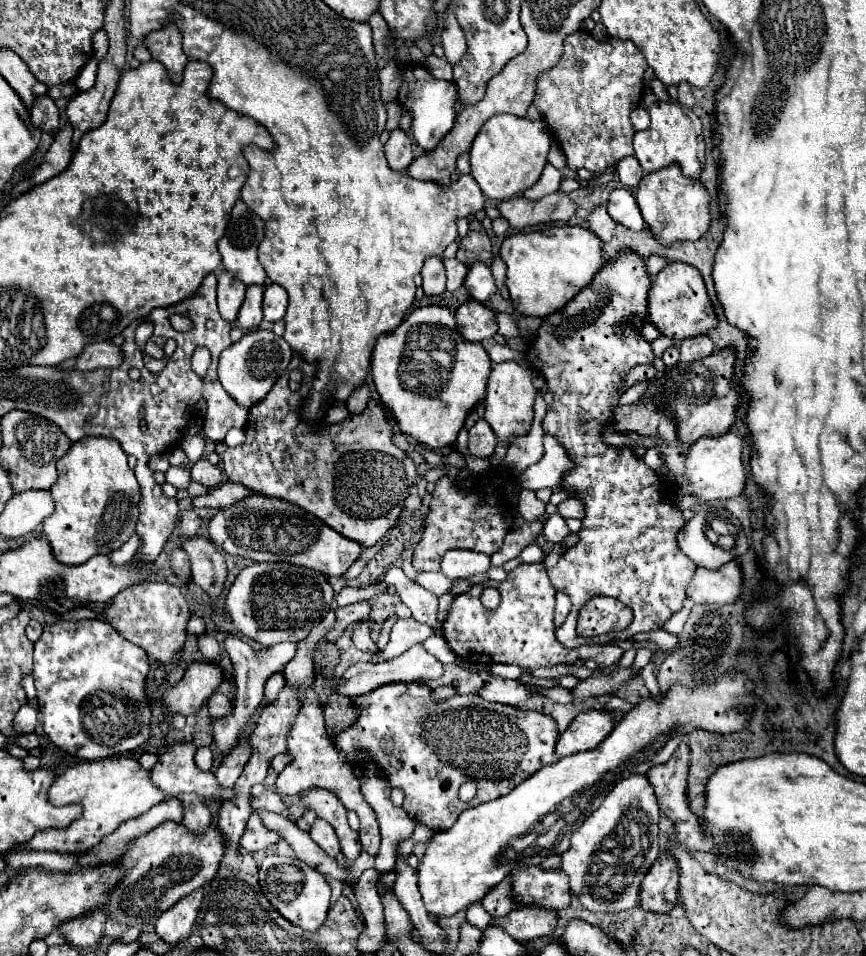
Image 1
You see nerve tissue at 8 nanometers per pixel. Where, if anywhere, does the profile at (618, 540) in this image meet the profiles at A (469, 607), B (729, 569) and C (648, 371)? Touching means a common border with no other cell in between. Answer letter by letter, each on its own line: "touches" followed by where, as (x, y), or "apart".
A: touches (575, 647)
B: touches (687, 585)
C: touches (628, 373)

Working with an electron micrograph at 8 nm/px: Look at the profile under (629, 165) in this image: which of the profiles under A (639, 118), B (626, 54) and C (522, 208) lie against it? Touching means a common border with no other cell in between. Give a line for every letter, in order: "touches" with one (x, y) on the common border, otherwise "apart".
A: apart
B: touches (623, 158)
C: apart

